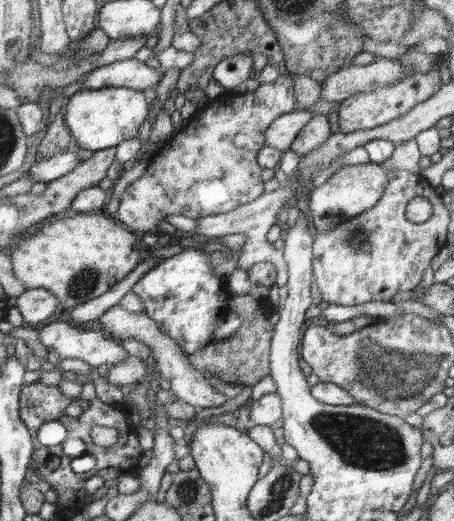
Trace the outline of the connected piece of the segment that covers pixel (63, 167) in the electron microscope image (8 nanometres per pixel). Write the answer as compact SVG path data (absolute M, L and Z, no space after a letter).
M72 150L66 153L57 153L46 159L36 158L26 175L37 182L47 183L53 180L59 180L60 177L67 176L69 172L80 164L81 159Z

